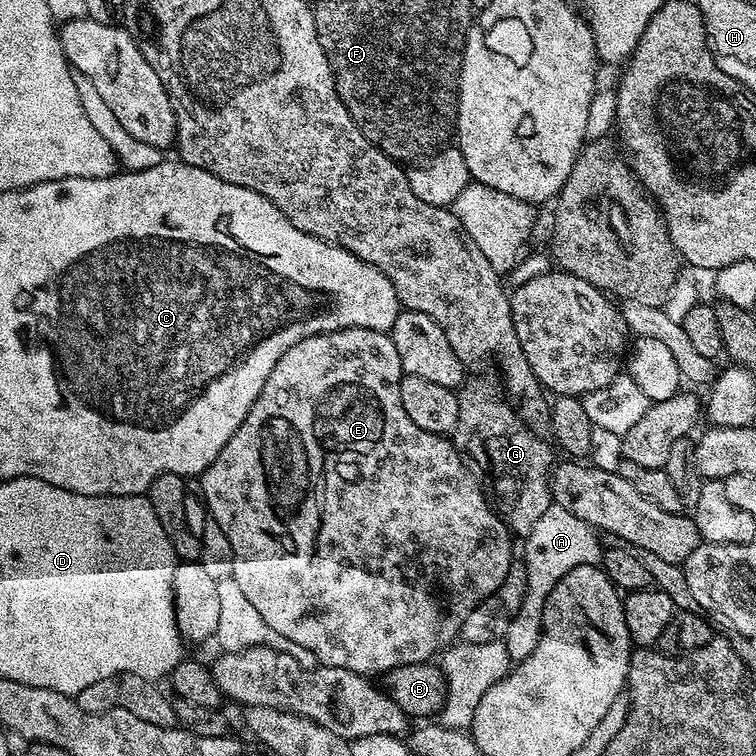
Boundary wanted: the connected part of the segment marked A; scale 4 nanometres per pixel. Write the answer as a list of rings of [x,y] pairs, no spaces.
[[[553,503],[552,507],[534,522],[530,534],[523,541],[524,557],[522,563],[528,581],[522,598],[522,606],[518,614],[510,622],[510,630],[506,630],[503,642],[509,651],[512,662],[525,660],[530,654],[534,654],[534,646],[538,646],[540,631],[544,628],[544,607],[554,590],[554,586],[570,570],[574,570],[583,564],[599,565],[602,560],[601,537],[588,525],[582,522],[582,518],[574,518],[570,510]]]

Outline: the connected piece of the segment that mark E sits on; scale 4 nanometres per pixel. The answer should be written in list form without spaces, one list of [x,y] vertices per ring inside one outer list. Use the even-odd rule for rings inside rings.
[[[343,328],[337,332],[319,332],[317,336],[302,338],[302,342],[284,349],[282,358],[278,358],[274,370],[270,370],[270,378],[266,378],[266,386],[262,386],[262,394],[258,394],[254,406],[250,406],[242,426],[238,426],[230,442],[222,446],[218,458],[210,462],[198,480],[204,491],[204,504],[212,515],[209,516],[211,523],[217,524],[222,534],[230,538],[230,550],[234,550],[232,579],[238,582],[238,590],[246,594],[250,606],[258,610],[269,633],[276,635],[277,632],[282,639],[305,648],[310,655],[320,659],[317,661],[323,667],[350,670],[369,678],[375,677],[375,672],[392,672],[398,666],[427,664],[435,652],[435,656],[443,653],[460,636],[470,610],[502,586],[514,562],[513,533],[500,519],[485,493],[481,489],[480,493],[472,485],[460,449],[447,435],[414,426],[406,410],[402,410],[400,379],[404,375],[398,350],[394,350],[394,342],[388,332],[373,328]]]

